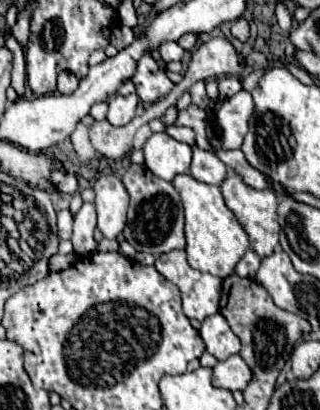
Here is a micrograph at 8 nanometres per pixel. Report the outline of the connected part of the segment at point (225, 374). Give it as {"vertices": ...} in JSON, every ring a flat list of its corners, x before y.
{"vertices":[[232,355,226,361,216,363,216,367,212,371,214,371,214,375,212,375,214,387,222,387,228,391,242,391,252,379,250,369,242,361,240,355]]}

